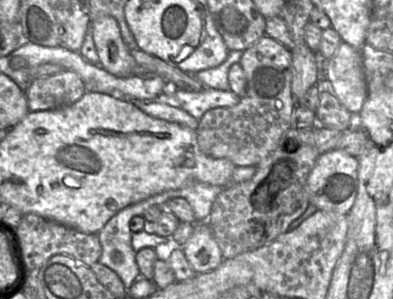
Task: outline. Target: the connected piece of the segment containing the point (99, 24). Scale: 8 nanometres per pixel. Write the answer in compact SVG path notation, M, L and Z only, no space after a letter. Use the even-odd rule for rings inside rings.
M101 16L92 22L92 35L100 66L117 77L129 77L137 65L124 43L119 25L112 16Z

